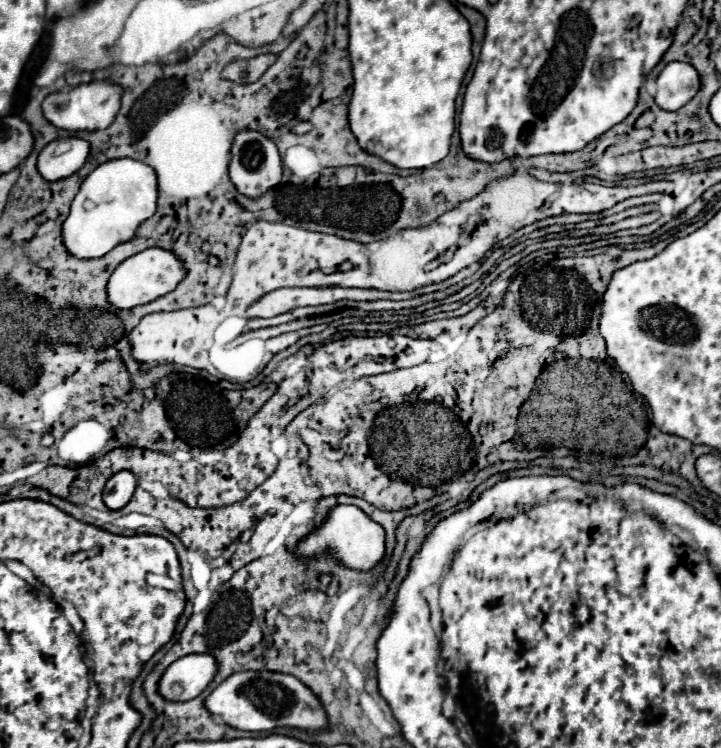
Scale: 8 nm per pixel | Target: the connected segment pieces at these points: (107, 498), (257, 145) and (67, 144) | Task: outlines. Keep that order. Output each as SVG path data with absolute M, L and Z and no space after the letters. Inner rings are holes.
M120 470L114 476L108 478L106 486L104 486L104 504L112 510L120 510L124 508L136 488L136 476L128 470Z
M240 130L234 136L230 154L232 154L232 158L230 158L230 180L232 180L232 184L236 186L236 190L240 194L250 196L250 198L258 198L266 190L280 184L280 178L282 178L280 152L278 152L276 144L268 136L264 136L262 132Z
M66 138L50 142L38 156L38 172L44 180L54 182L78 172L90 154L90 142Z

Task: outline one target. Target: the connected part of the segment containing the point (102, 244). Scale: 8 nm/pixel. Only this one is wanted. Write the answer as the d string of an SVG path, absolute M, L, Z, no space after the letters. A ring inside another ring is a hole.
M116 158L100 164L90 172L64 222L64 246L76 258L100 258L114 246L134 238L138 226L156 212L156 172L144 162L132 158Z

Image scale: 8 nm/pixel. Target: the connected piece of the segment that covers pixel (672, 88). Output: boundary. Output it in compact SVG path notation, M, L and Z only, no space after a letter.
M670 62L656 80L656 104L664 110L678 110L700 90L700 74L688 62Z

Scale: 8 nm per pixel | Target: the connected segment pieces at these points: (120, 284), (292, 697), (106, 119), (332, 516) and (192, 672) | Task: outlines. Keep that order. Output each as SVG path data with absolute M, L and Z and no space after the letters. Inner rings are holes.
M146 248L130 258L126 258L108 280L108 298L116 308L134 308L148 304L168 292L172 292L186 276L184 262L170 250Z
M264 670L232 674L206 698L206 708L212 716L220 716L224 724L238 730L264 732L274 728L298 728L306 732L324 732L330 728L326 710L318 696L296 676L280 672Z
M92 80L88 84L80 84L70 90L60 90L60 92L46 96L46 100L42 102L42 110L44 110L46 120L50 120L58 128L74 130L74 132L76 130L100 130L100 128L108 128L114 122L114 118L120 110L122 92L124 92L124 88L116 82Z
M338 504L336 508L332 508L326 514L324 522L318 528L308 532L296 544L292 554L294 554L296 560L314 560L314 558L328 556L328 558L332 558L334 562L338 562L344 568L358 570L358 572L368 572L368 570L374 568L374 564L378 564L382 560L384 552L386 552L386 546L384 546L384 528L380 524L376 524L360 508L348 506L348 504Z
M188 654L168 666L160 680L160 694L166 700L192 700L216 676L216 658L212 654Z

